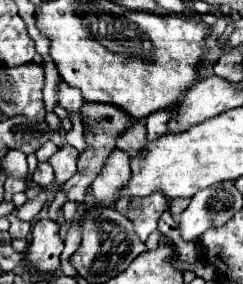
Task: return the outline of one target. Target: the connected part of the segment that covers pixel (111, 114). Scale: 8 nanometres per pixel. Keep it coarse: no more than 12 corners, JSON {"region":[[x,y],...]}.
{"region":[[85,102],[87,148],[59,190],[83,202],[85,190],[133,122],[111,104]]}

